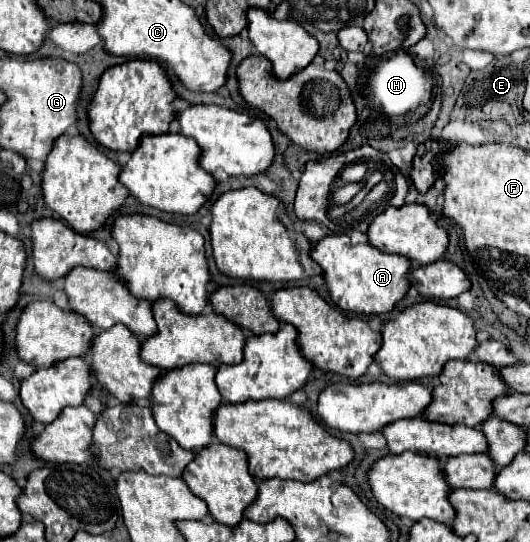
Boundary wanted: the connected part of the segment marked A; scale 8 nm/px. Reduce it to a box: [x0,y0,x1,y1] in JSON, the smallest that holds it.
[311,235,411,315]

